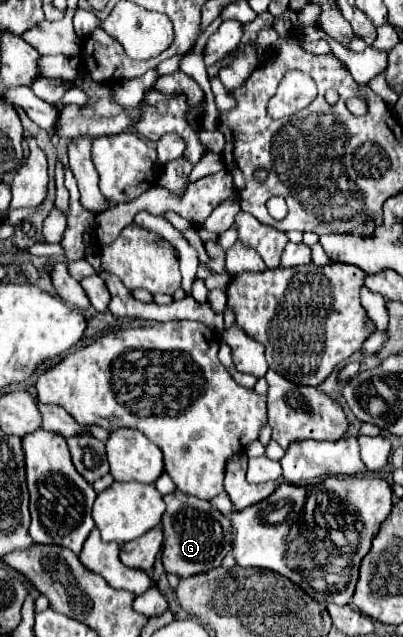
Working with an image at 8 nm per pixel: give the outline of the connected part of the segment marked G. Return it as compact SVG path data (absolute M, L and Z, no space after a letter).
M170 493L164 497L164 501L166 501L166 513L162 517L162 529L164 529L162 563L166 573L174 573L178 577L190 577L220 567L222 559L228 553L232 553L234 533L230 527L230 519L222 515L210 501L202 501L192 495L180 493L178 501L178 493Z

